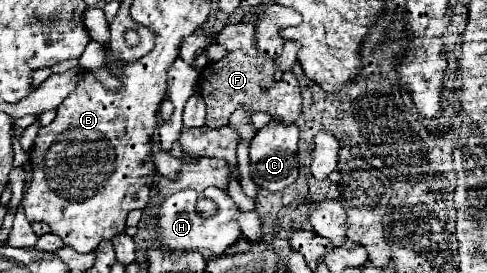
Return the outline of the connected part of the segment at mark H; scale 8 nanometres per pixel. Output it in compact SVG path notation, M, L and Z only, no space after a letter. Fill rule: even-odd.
M208 187L201 193L192 189L185 189L182 192L176 192L174 196L166 198L164 204L158 210L158 220L156 220L156 240L174 250L174 252L184 252L184 250L198 250L202 254L208 252L208 256L212 254L224 254L228 248L232 248L236 242L240 242L242 238L242 230L238 224L238 214L240 208L232 202L232 198L226 192L214 187ZM199 195L210 198L212 202L218 204L218 214L212 218L202 218L194 208L196 208L196 200Z

